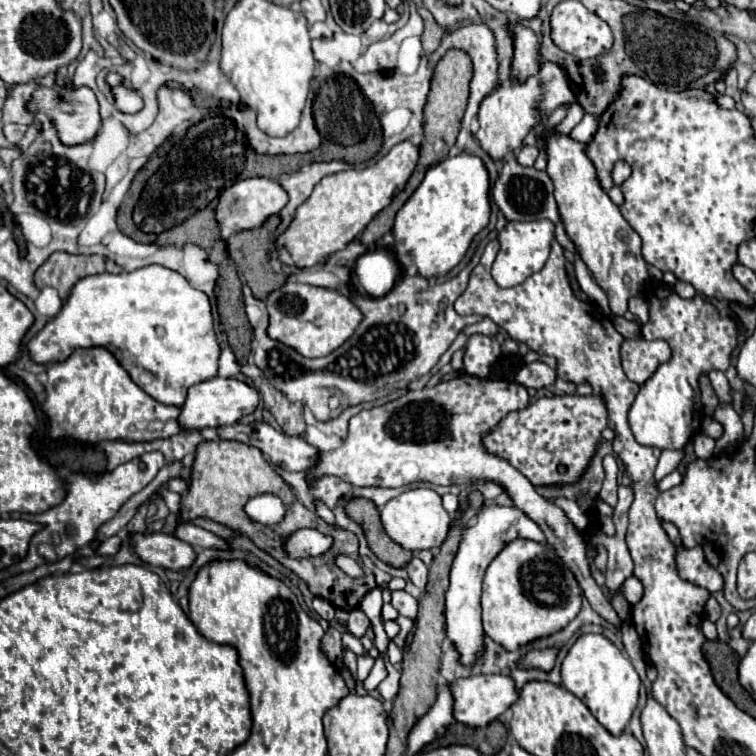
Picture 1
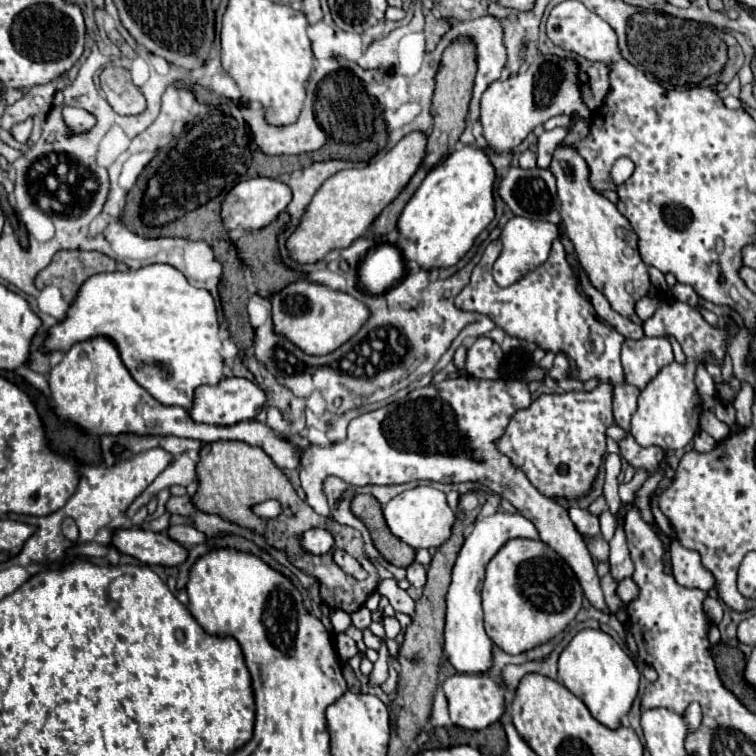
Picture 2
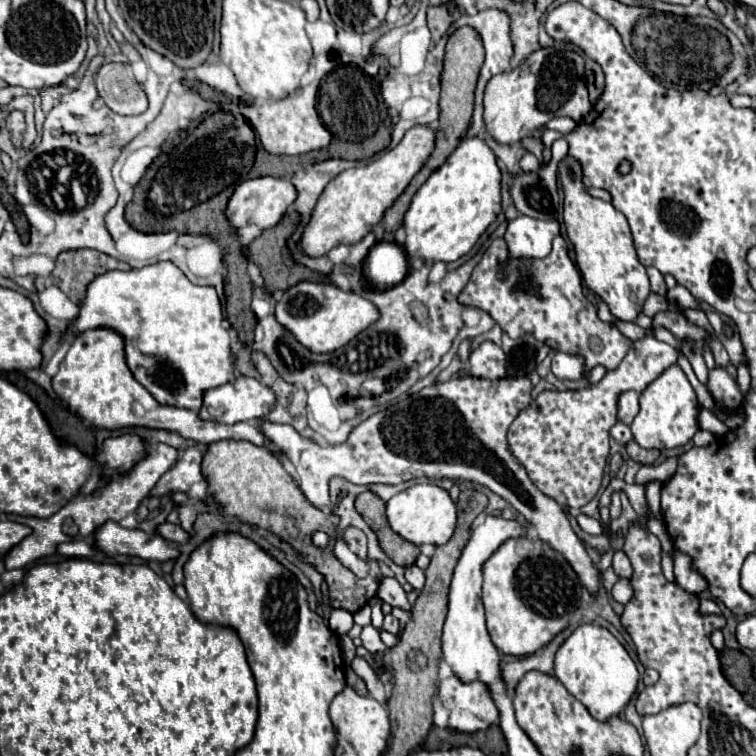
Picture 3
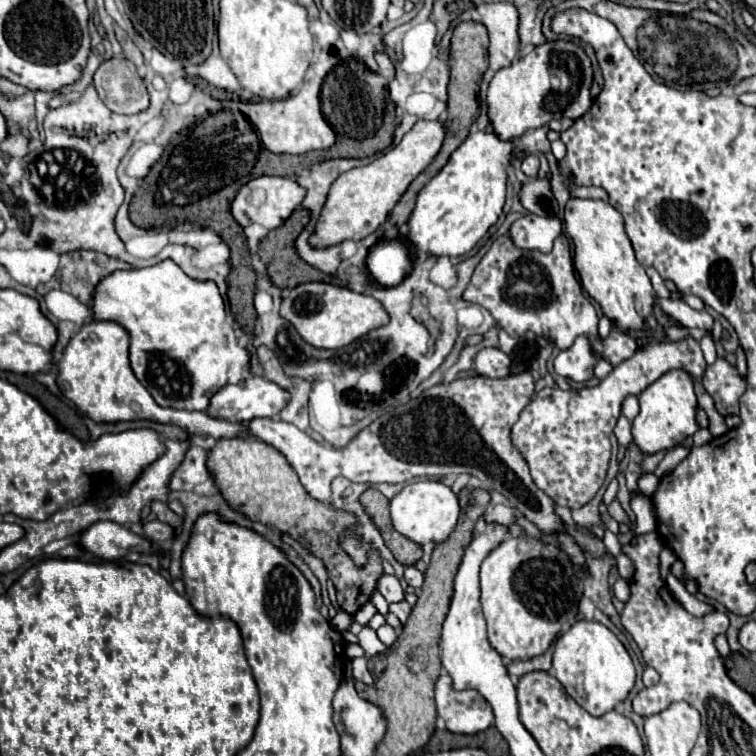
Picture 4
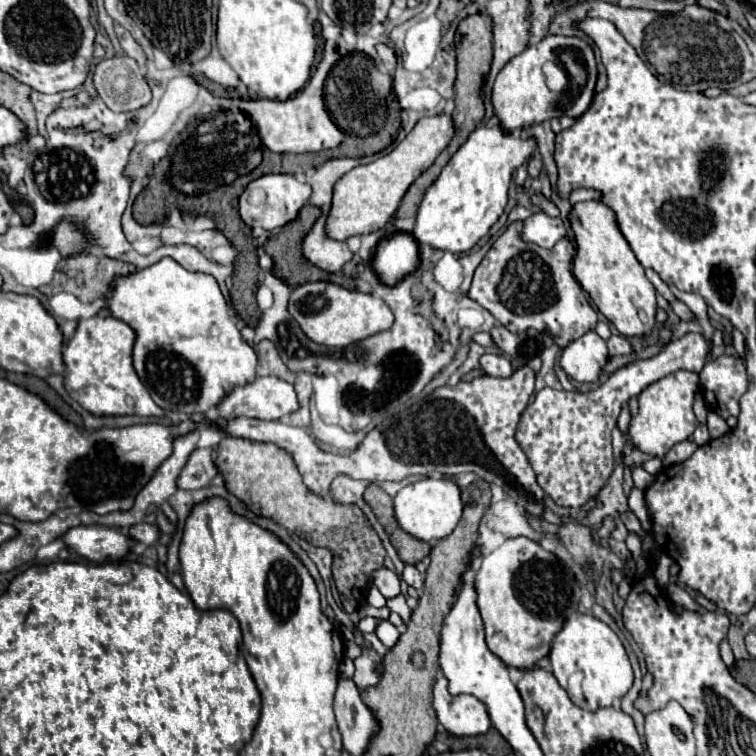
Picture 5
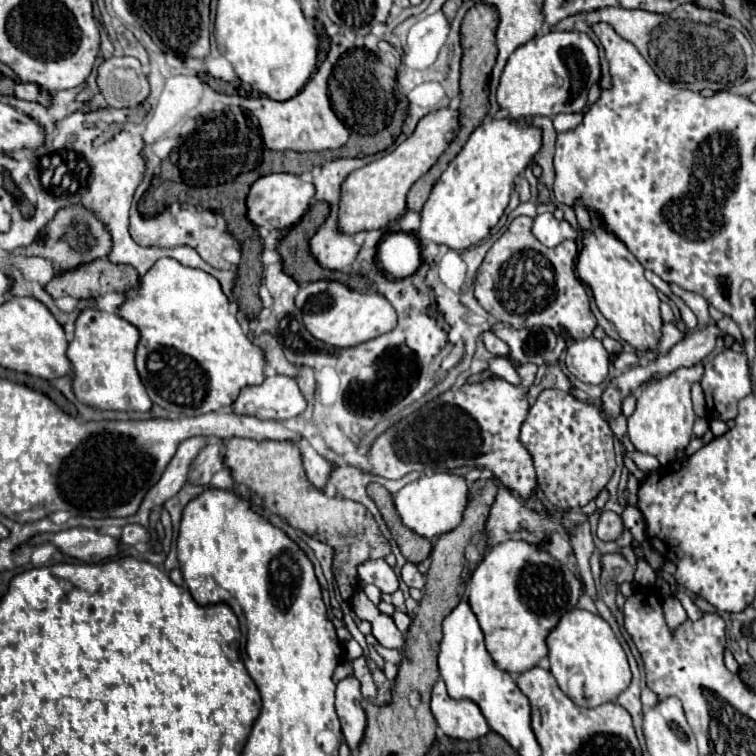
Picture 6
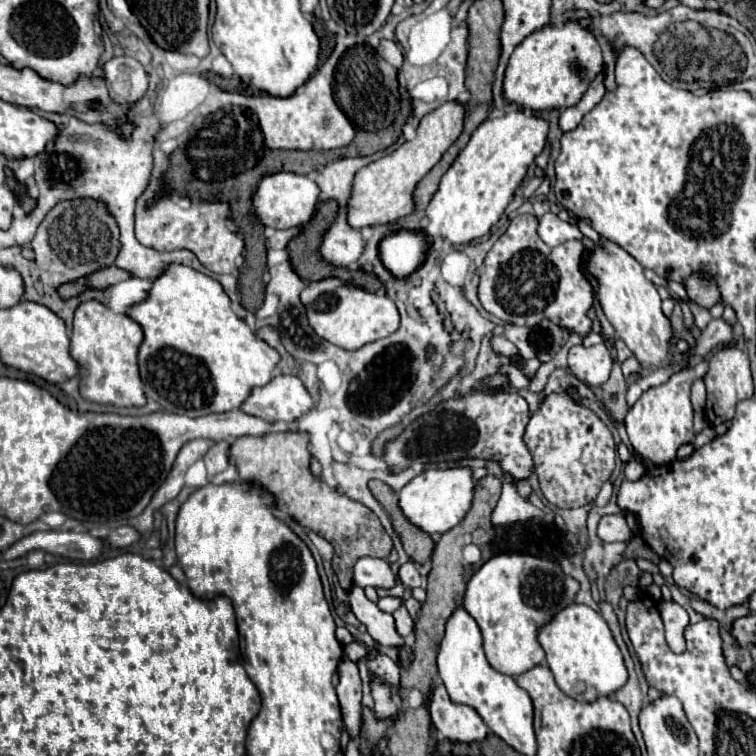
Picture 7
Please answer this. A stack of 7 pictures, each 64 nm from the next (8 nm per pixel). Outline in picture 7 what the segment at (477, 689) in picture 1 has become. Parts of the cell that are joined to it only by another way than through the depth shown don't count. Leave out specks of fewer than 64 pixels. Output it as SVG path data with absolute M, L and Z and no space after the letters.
M442 684L432 694L430 716L434 716L436 730L454 742L482 742L488 734L488 726L478 712L470 706L454 704Z

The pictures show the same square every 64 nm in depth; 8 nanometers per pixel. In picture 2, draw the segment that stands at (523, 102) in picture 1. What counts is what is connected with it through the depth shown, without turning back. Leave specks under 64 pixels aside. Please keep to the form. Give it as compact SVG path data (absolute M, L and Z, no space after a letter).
M552 54L538 56L526 72L492 82L482 94L480 112L484 138L496 152L512 152L536 126L542 126L554 116L566 114L576 116L578 120L590 116L590 108L586 106L580 90L578 62L572 58L558 60Z

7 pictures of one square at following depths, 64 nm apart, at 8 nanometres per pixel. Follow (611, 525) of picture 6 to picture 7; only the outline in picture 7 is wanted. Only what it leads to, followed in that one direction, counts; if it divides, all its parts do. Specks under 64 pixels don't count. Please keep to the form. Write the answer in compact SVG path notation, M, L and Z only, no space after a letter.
M614 514L614 516L604 516L600 520L598 536L604 542L630 542L634 538L634 532L630 530L622 514Z

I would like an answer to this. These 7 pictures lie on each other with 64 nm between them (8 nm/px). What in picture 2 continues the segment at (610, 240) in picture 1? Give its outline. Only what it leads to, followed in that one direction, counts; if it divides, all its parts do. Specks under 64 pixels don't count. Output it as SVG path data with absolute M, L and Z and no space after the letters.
M560 146L554 150L550 170L558 180L560 216L566 234L576 248L580 268L586 272L590 284L608 298L610 306L618 314L632 316L636 302L644 298L650 288L648 266L638 254L636 232L618 208L588 184L588 166L572 146Z

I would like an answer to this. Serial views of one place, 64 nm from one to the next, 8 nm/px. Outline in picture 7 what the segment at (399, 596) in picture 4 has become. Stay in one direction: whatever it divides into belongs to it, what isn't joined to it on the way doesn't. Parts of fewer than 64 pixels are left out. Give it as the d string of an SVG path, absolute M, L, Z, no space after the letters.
M364 556L354 566L354 584L356 586L362 586L362 588L366 588L366 586L392 588L394 582L396 582L396 576L390 570L390 564L382 558Z

